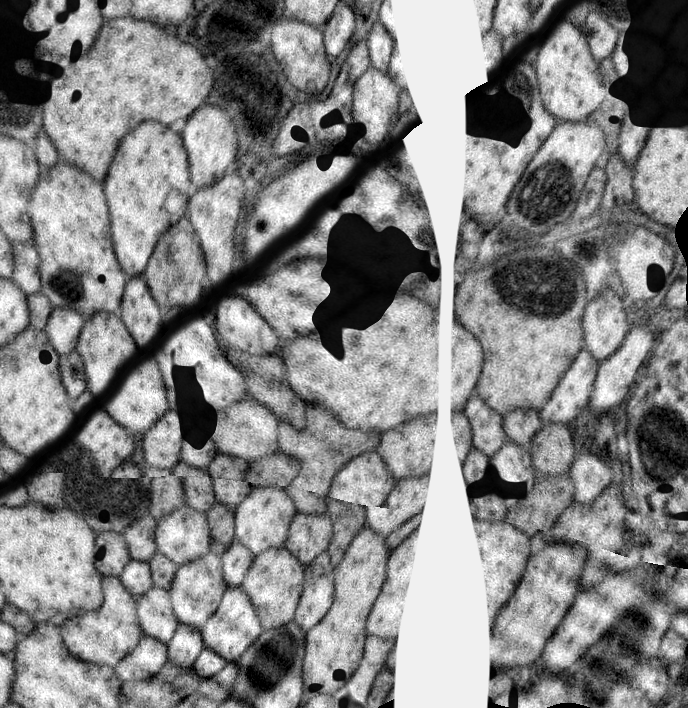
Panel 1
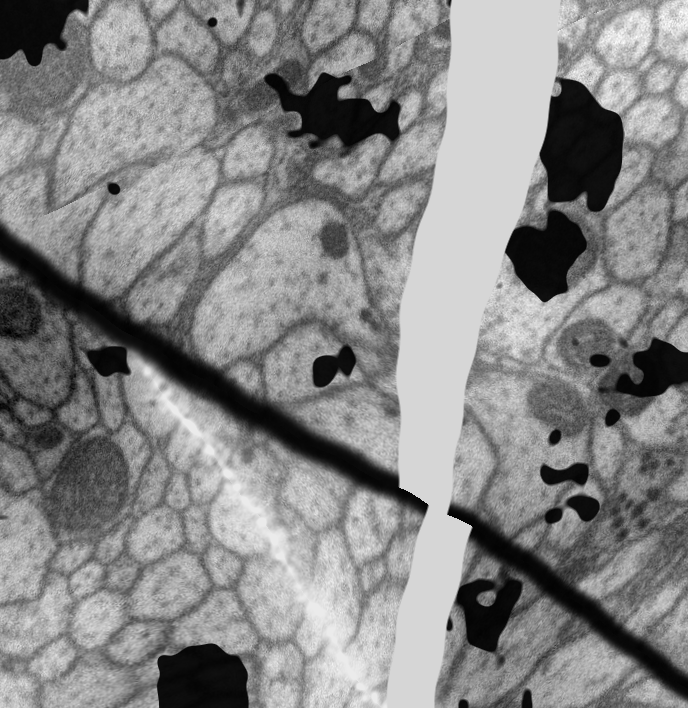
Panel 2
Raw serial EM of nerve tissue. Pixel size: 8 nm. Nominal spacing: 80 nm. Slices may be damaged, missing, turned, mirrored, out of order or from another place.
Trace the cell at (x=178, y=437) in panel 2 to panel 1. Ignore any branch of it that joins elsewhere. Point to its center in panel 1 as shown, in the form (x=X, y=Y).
(x=161, y=446)

